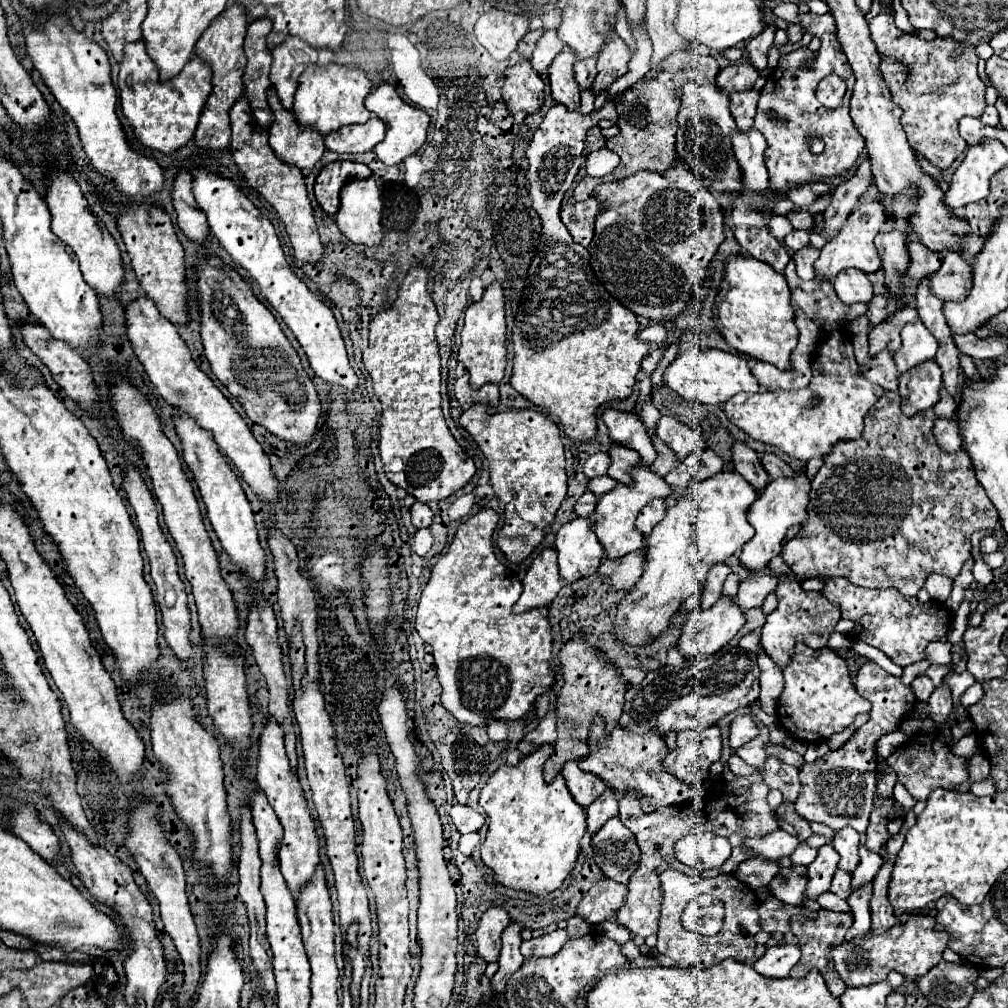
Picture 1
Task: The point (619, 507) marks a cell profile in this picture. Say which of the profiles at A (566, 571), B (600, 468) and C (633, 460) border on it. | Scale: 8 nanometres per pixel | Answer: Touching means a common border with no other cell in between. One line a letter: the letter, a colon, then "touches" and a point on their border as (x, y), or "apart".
A: touches (597, 537)
B: apart
C: touches (631, 477)

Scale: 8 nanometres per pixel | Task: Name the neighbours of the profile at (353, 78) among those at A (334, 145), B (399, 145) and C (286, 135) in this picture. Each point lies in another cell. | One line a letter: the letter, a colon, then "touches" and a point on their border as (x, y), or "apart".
A: touches (348, 124)
B: touches (365, 104)
C: touches (304, 125)

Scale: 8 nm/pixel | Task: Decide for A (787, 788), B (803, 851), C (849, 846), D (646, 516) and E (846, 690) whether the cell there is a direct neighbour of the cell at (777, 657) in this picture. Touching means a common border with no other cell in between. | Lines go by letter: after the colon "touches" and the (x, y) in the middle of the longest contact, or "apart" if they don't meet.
A: apart
B: apart
C: apart
D: apart
E: touches (805, 645)

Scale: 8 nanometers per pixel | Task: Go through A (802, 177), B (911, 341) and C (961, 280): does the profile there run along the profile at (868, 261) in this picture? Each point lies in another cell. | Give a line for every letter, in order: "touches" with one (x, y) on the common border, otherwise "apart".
A: apart
B: apart
C: apart

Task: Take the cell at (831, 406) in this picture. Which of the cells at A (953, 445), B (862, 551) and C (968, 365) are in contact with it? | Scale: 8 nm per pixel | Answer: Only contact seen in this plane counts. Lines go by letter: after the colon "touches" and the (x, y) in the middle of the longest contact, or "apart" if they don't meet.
A: apart
B: touches (862, 429)
C: apart

